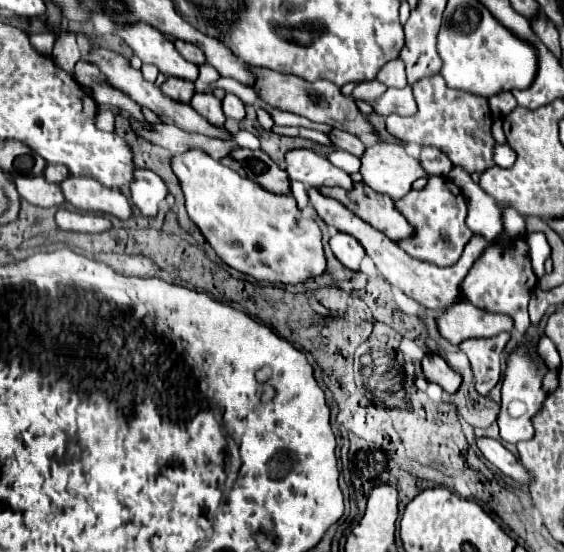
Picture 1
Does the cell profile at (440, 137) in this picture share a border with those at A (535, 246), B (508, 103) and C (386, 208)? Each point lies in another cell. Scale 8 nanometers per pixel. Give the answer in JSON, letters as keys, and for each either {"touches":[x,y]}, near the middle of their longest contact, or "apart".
{"A":"apart","B":{"touches":[489,109]},"C":"apart"}

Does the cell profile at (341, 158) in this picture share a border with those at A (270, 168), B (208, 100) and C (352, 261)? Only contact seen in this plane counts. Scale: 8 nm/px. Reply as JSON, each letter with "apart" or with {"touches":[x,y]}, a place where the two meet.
{"A":"apart","B":"apart","C":"apart"}

